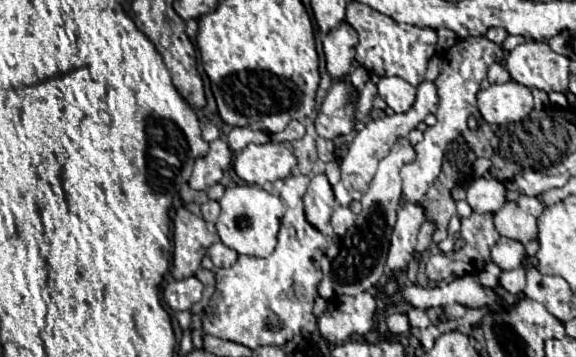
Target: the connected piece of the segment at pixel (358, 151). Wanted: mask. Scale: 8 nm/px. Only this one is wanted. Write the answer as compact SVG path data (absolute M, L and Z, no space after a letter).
M422 81L422 85L418 85L416 103L412 105L410 111L400 113L400 115L398 115L398 113L396 113L396 115L384 115L384 117L378 117L378 119L372 119L370 123L366 123L364 129L360 129L360 131L356 133L356 137L354 137L354 141L352 141L352 145L350 145L346 157L344 157L342 163L340 163L340 173L342 173L342 177L340 177L338 185L334 185L334 197L336 197L336 201L338 201L340 205L350 205L352 201L360 199L360 197L366 193L366 189L368 189L368 185L370 185L370 181L372 181L372 177L374 177L374 173L376 173L378 161L380 161L382 157L386 157L386 153L390 153L390 147L394 145L394 141L396 141L398 137L408 137L408 133L410 133L420 121L424 121L426 115L436 113L436 107L438 107L438 95L436 95L434 83L432 83L432 81Z

